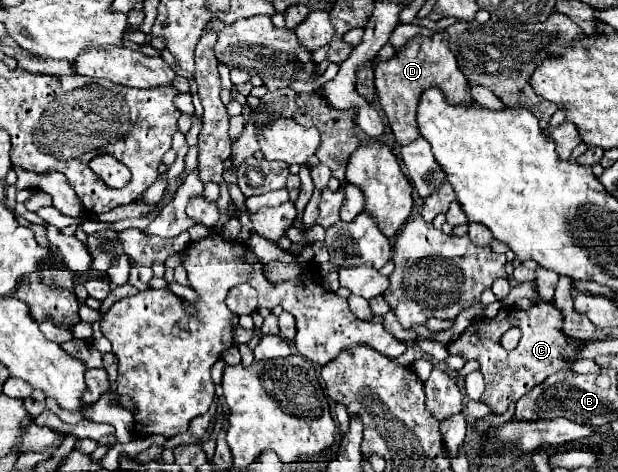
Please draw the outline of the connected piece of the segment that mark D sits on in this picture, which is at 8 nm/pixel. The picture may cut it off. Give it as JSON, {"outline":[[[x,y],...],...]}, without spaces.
{"outline":[[[434,34],[432,38],[416,36],[414,42],[410,42],[402,50],[398,50],[392,60],[378,62],[374,66],[374,76],[376,76],[376,94],[380,100],[380,106],[388,118],[388,124],[400,146],[412,144],[416,138],[420,138],[420,130],[416,124],[416,112],[418,112],[420,96],[424,90],[428,90],[428,88],[442,90],[446,102],[452,106],[476,104],[476,100],[470,94],[470,82],[460,72],[458,62],[448,48],[446,34]]]}

